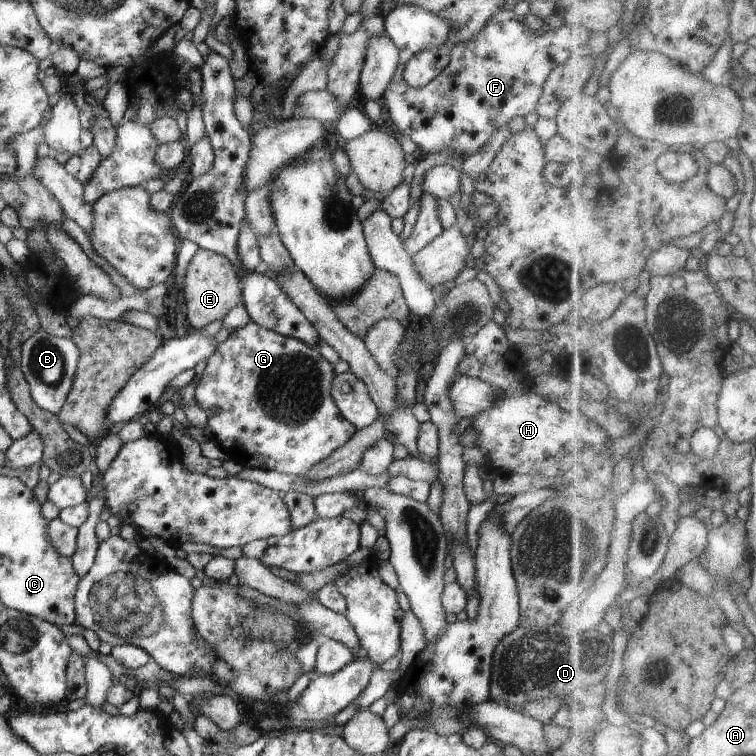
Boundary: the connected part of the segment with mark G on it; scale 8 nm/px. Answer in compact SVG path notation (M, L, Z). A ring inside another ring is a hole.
M250 320L239 329L233 330L227 340L219 342L214 354L207 358L207 366L202 373L202 378L195 385L195 401L202 410L210 414L207 428L212 432L211 436L216 443L227 454L228 460L234 460L244 467L304 477L312 466L330 456L339 446L348 442L348 439L352 438L352 435L357 431L353 424L341 416L334 399L331 397L331 382L335 374L334 364L324 359L316 346L306 344L294 337L278 334L276 331L264 328Z

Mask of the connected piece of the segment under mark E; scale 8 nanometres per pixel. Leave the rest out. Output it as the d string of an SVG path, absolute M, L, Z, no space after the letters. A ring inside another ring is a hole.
M198 249L188 264L184 278L186 316L194 329L203 329L207 324L221 321L231 308L241 302L241 278L235 266L218 253Z

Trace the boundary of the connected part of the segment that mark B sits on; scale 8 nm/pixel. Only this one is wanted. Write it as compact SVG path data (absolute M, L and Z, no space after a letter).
M42 328L24 341L21 346L20 368L30 385L31 397L42 410L56 415L64 406L73 383L79 356L78 347L72 339L55 337Z

